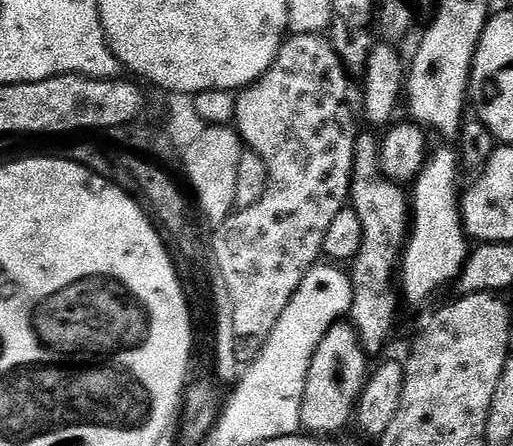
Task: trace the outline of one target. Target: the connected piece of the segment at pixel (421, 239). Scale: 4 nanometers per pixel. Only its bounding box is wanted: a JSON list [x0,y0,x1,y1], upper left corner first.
[398,147,470,303]

